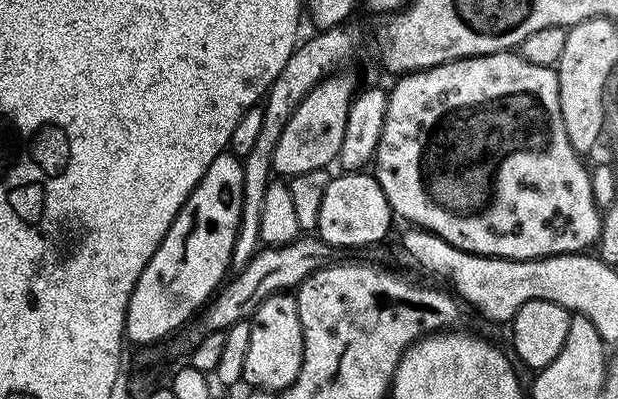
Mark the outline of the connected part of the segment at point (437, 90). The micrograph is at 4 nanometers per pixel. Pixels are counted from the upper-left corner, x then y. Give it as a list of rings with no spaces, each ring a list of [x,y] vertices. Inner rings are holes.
[[[506,51],[464,57],[458,61],[439,63],[435,67],[406,71],[396,78],[393,89],[388,90],[387,115],[383,119],[383,135],[379,135],[379,147],[375,158],[375,176],[387,203],[394,214],[405,223],[412,223],[416,228],[425,229],[428,233],[439,235],[447,243],[459,247],[468,253],[478,253],[484,257],[506,257],[530,261],[540,257],[554,257],[564,253],[584,253],[598,244],[601,233],[602,210],[591,195],[589,169],[584,165],[582,154],[571,147],[567,139],[567,130],[563,128],[563,111],[559,111],[559,79],[553,67],[539,67],[527,63],[520,52]]]

